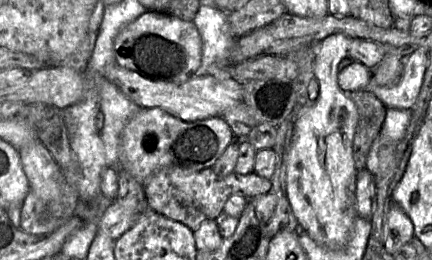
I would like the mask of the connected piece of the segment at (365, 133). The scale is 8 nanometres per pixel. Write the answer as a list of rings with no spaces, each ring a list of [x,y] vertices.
[[[363,89],[353,91],[350,97],[356,104],[359,115],[353,140],[353,157],[358,172],[365,167],[367,154],[380,134],[388,107],[372,92]]]

